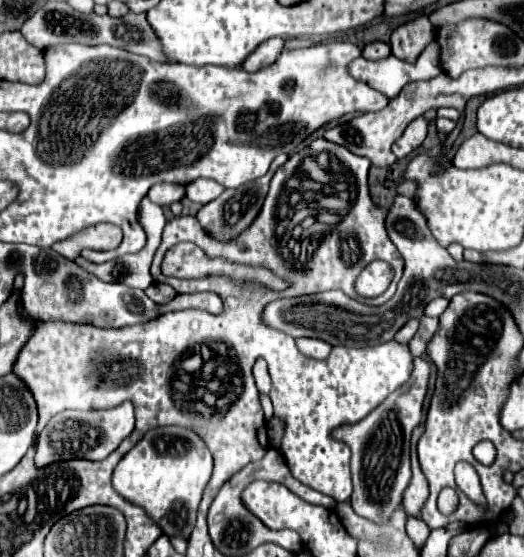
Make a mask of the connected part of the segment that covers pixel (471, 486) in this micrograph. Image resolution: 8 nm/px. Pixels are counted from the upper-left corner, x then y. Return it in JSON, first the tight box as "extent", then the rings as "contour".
{"extent":[454,462,486,509],"contour":[[[459,462],[455,466],[454,474],[458,489],[466,496],[471,496],[472,501],[478,502],[486,509],[486,499],[480,490],[479,476],[474,467],[467,462]]]}

